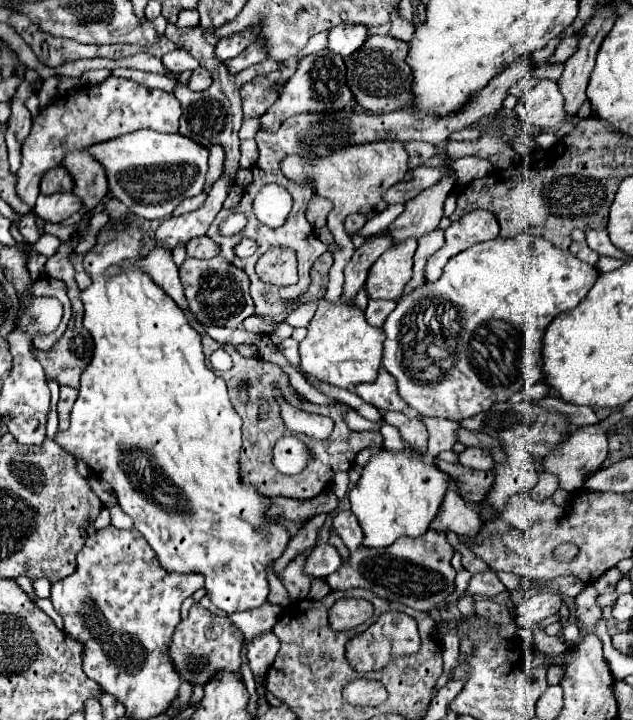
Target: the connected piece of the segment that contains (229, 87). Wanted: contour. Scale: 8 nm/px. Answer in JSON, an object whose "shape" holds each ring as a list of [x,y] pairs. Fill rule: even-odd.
{"shape":[[[168,23],[165,30],[166,37],[175,45],[182,45],[185,51],[194,55],[200,66],[206,67],[212,77],[214,83],[206,89],[206,91],[186,91],[186,105],[182,105],[182,117],[180,117],[180,133],[184,137],[190,137],[196,143],[202,143],[204,147],[210,147],[214,143],[224,145],[226,149],[226,159],[224,159],[224,171],[234,175],[236,167],[238,167],[238,159],[240,159],[240,139],[238,139],[238,131],[242,127],[242,97],[240,97],[240,87],[248,81],[254,81],[258,75],[268,75],[280,69],[280,65],[272,59],[266,59],[260,65],[252,65],[248,69],[244,69],[242,73],[230,73],[226,69],[226,65],[214,54],[215,47],[209,44],[203,36],[203,30],[200,26],[179,28],[176,25]]]}

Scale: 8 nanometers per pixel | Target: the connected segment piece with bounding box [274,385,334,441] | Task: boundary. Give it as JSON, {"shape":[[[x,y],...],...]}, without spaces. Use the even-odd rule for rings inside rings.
{"shape":[[[274,385],[274,399],[280,407],[280,415],[284,419],[284,425],[294,431],[294,433],[304,433],[312,439],[324,441],[330,437],[334,422],[324,415],[314,415],[314,413],[306,413],[306,411],[298,411],[296,407],[292,407],[284,395],[280,393],[280,387]]]}

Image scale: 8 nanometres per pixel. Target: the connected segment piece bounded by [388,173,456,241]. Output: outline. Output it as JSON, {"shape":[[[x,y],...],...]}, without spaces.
{"shape":[[[452,173],[444,175],[436,185],[418,193],[404,205],[404,211],[396,217],[396,221],[388,227],[394,241],[402,241],[408,237],[422,237],[424,233],[438,227],[442,219],[442,205],[448,193],[454,189],[456,177]]]}

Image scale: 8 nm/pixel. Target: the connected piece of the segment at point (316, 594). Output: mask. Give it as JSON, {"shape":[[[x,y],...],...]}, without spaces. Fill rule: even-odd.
{"shape":[[[314,579],[308,597],[312,597],[312,599],[322,599],[322,597],[328,595],[328,593],[330,593],[330,587],[326,585],[326,581],[324,581],[324,579]]]}

